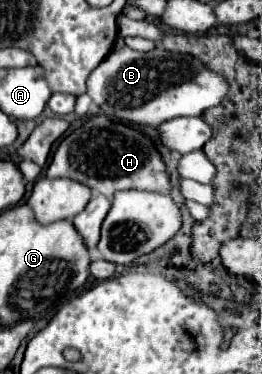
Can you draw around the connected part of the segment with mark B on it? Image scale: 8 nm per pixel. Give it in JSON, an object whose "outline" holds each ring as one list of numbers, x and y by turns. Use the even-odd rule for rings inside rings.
{"outline":[[159,46,151,52,137,52,137,50,131,50,131,48,123,48,121,52,109,54,91,72,91,76,87,78,87,94,109,116,115,116,123,122,159,126,161,122,167,122,167,120,179,118,179,116,201,116,207,108,221,104,229,94,229,82,223,74,213,72,199,58,195,58,191,54,169,52,163,46]]}

